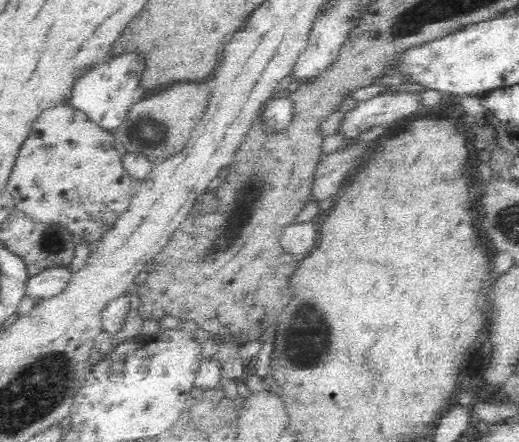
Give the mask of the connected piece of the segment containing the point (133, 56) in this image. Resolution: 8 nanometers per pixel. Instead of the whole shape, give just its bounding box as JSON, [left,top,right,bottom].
[67,52,145,132]

